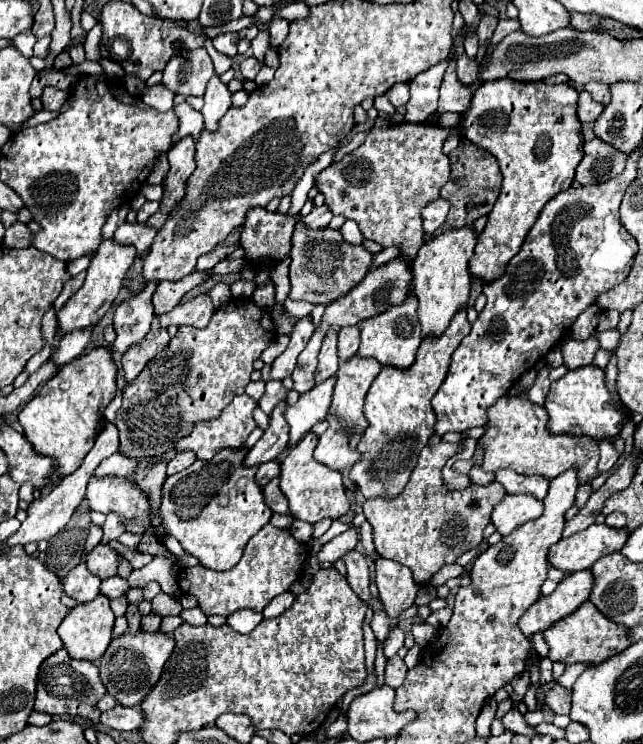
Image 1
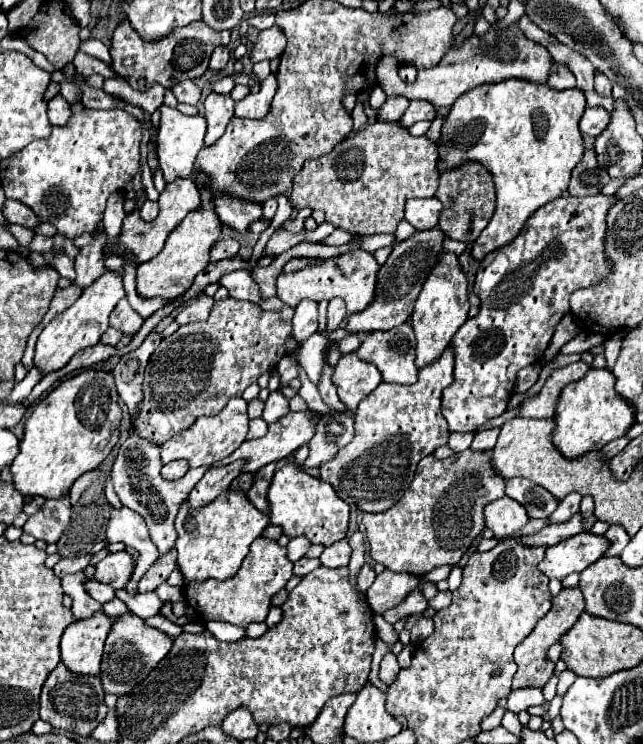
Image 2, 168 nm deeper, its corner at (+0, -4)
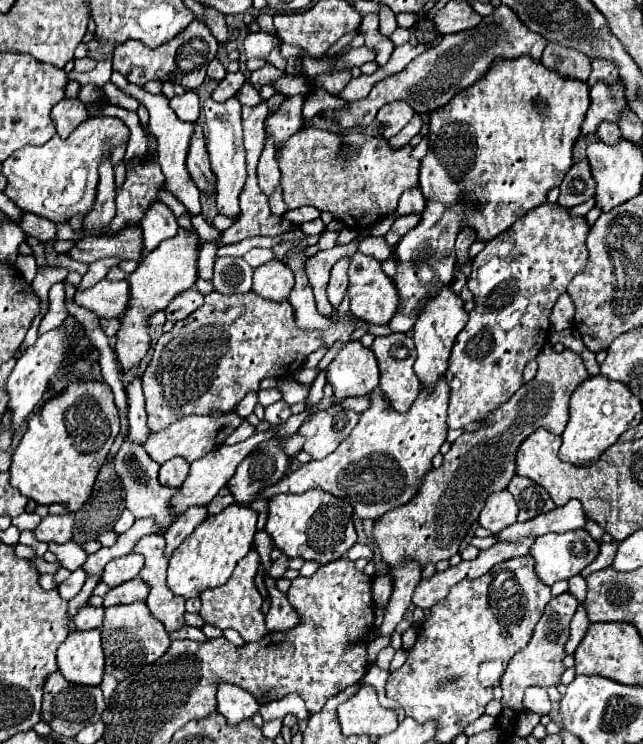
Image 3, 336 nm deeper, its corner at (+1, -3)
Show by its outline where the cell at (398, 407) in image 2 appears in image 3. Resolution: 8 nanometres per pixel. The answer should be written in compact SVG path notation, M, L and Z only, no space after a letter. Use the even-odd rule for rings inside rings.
M445 376L437 380L433 390L421 386L421 392L413 406L407 412L397 412L391 406L391 400L383 392L373 392L369 396L371 406L359 414L359 422L353 432L339 444L335 452L323 460L311 460L297 470L289 472L275 486L269 486L261 492L263 498L275 494L291 492L301 494L309 488L323 488L325 492L345 500L353 506L359 518L377 520L385 512L407 504L427 470L431 470L431 458L439 452L447 440L447 402L449 402L449 384Z

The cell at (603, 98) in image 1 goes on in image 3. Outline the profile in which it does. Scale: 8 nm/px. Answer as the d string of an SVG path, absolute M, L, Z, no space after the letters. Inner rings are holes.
M593 60L591 62L593 70L591 70L591 76L587 80L589 86L593 86L595 82L605 82L605 84L615 84L617 80L617 72L615 72L615 66L607 60Z

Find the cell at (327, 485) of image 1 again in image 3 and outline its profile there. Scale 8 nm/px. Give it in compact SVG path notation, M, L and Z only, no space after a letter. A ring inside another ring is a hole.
M311 488L303 494L277 494L269 500L269 518L265 530L273 536L275 546L289 558L301 556L305 560L317 560L319 564L341 558L357 540L353 520L353 508L343 500Z

